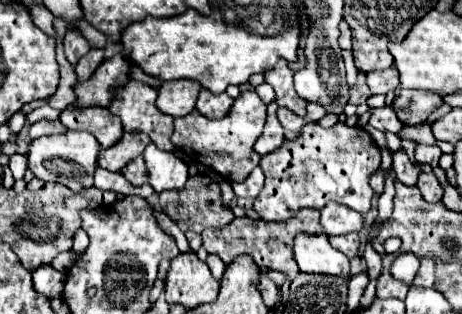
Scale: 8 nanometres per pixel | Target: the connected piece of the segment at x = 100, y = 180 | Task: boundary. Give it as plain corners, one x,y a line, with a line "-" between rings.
98,167
96,173
94,173
94,187
102,189
102,191
116,191
120,195
140,195
140,197
150,197
154,193
154,189
146,183
142,187
132,187
124,177
122,173
114,173
114,171
108,171
108,169
102,169

